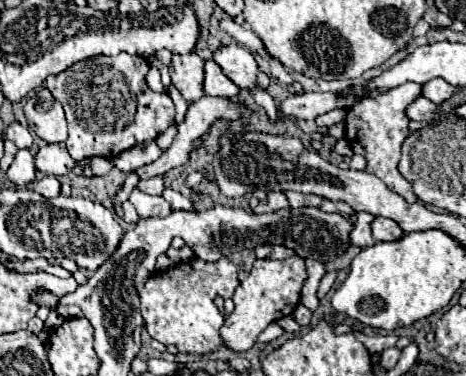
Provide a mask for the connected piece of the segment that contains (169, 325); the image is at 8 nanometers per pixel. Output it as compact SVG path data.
M193 257L185 265L173 265L163 273L151 275L141 291L141 315L147 333L163 345L175 345L179 353L201 355L215 351L221 345L219 329L223 325L223 315L213 299L231 297L237 285L237 267L227 257L221 257L213 263Z

